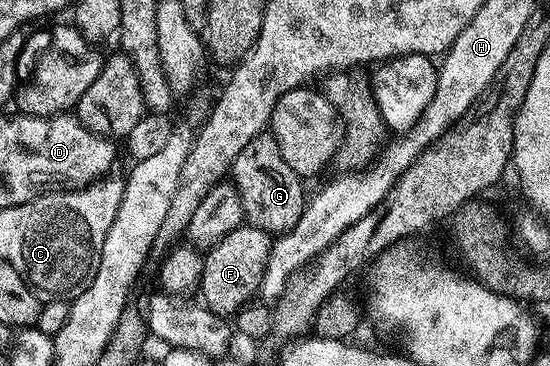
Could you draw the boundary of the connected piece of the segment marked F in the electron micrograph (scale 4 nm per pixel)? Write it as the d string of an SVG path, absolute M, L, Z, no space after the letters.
M245 225L234 229L234 233L226 233L222 241L207 248L198 288L203 306L216 315L235 316L253 298L251 295L257 294L260 283L264 280L264 270L272 252L273 242L273 236L267 231Z

